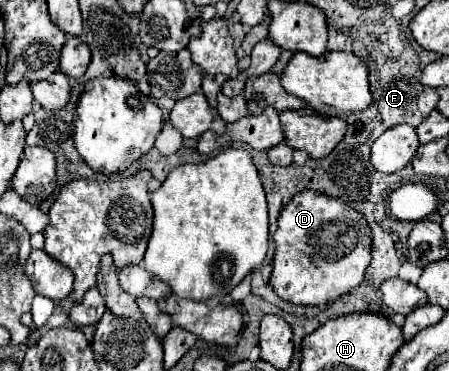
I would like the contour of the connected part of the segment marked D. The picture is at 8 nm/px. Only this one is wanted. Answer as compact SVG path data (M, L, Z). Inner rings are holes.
M314 190L298 192L284 206L284 210L278 216L278 230L274 234L274 242L276 242L276 254L272 262L274 268L270 284L282 300L296 306L326 306L334 298L352 292L362 284L364 272L370 264L372 236L364 216L356 210L350 210L350 206L342 204L342 200L322 196L320 192Z

